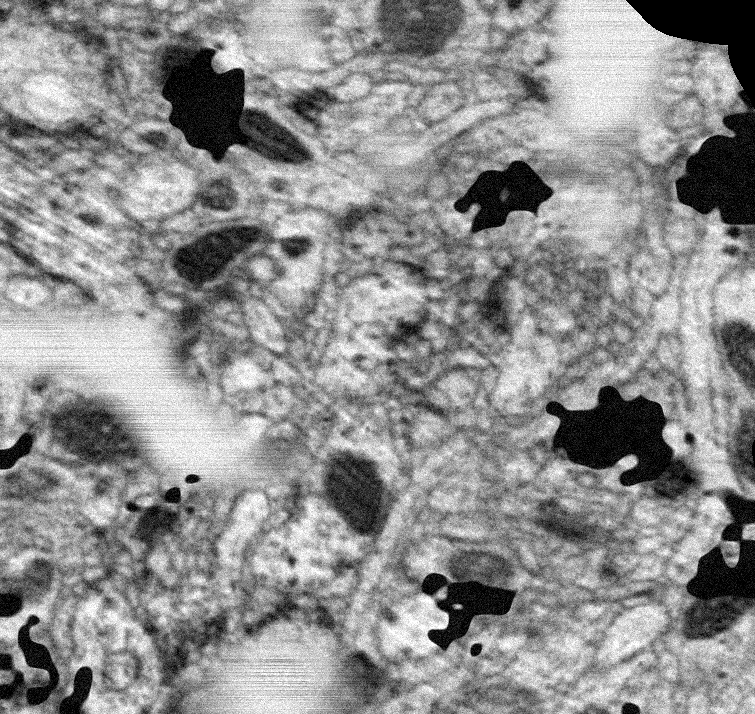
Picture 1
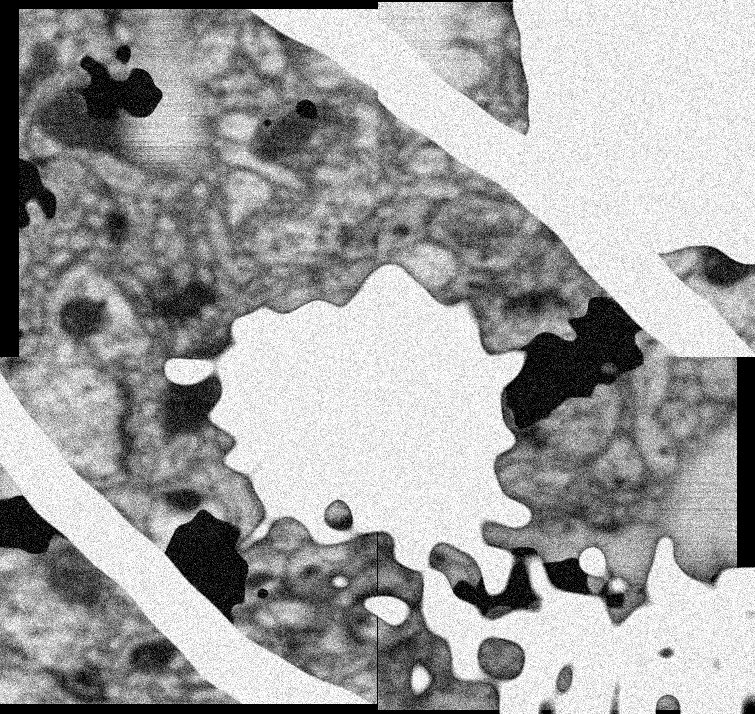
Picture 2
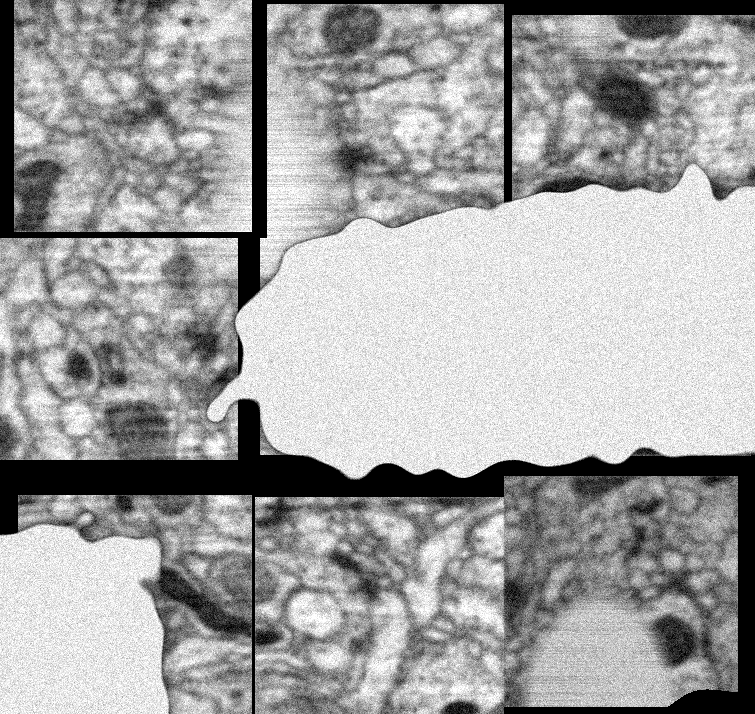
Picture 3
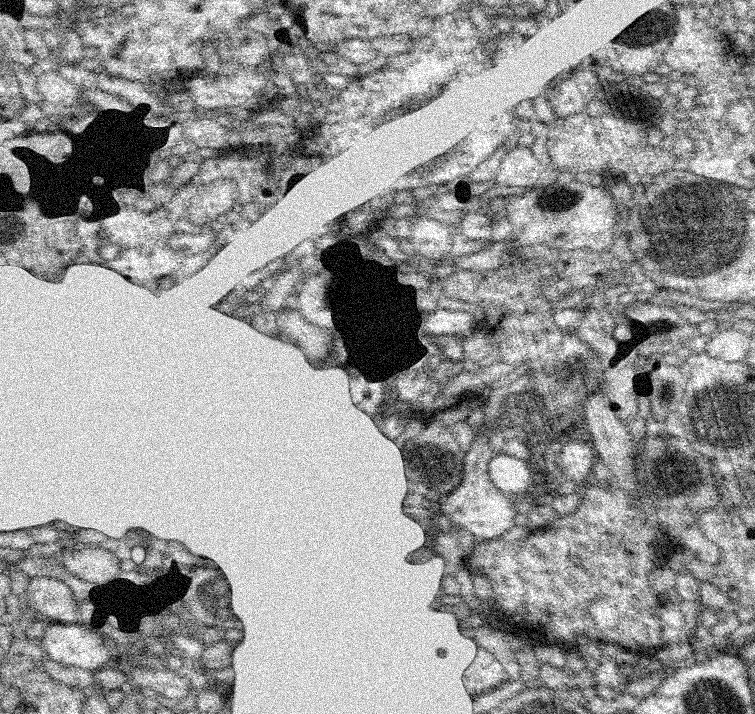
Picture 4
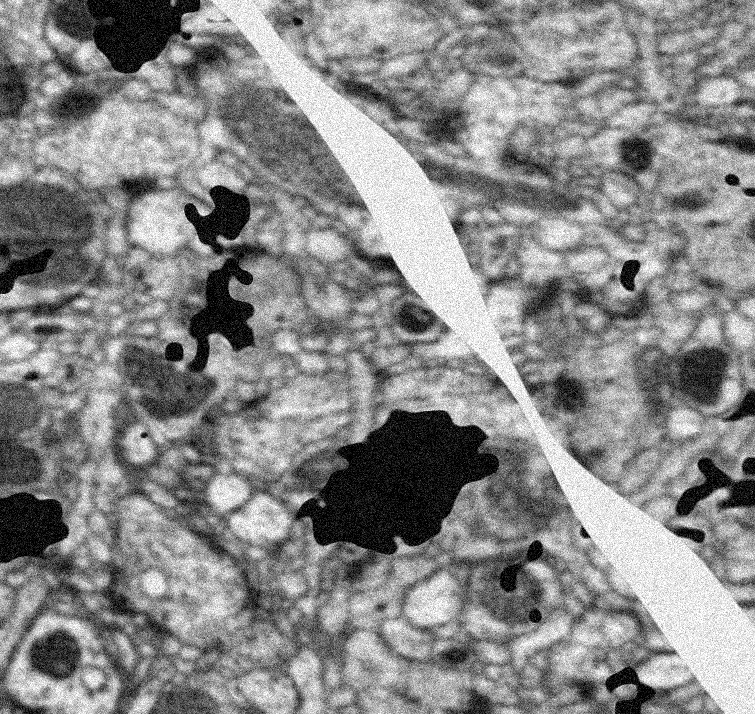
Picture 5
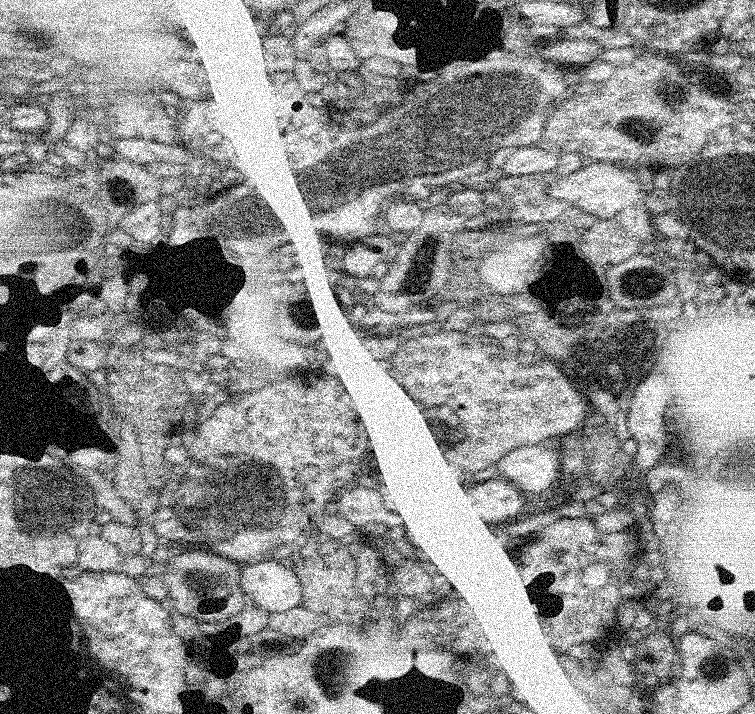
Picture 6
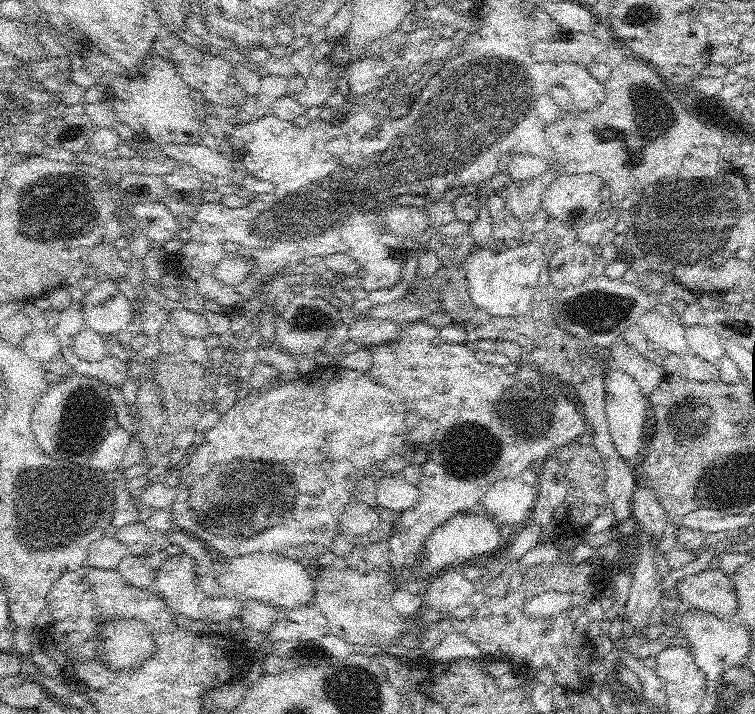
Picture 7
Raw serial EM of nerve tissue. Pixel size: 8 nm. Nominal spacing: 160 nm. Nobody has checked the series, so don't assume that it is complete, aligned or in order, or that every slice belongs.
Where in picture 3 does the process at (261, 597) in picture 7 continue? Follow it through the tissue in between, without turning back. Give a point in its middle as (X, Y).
(315, 614)

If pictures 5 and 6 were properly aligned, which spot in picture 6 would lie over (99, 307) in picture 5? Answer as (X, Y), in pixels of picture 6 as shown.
(680, 272)

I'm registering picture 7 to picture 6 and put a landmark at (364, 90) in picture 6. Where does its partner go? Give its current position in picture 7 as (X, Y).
(354, 105)

